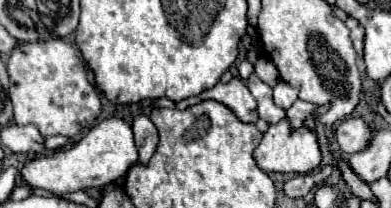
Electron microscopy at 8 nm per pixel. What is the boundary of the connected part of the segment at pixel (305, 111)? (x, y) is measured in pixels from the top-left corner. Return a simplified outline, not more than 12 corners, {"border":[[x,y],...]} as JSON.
{"border":[[295,101],[287,109],[291,129],[315,129],[315,105]]}

